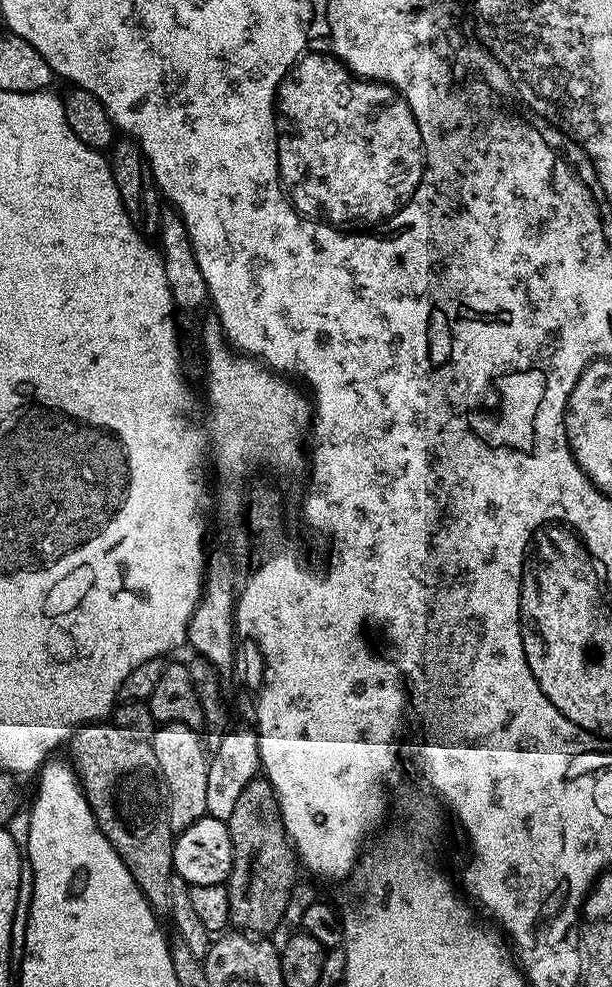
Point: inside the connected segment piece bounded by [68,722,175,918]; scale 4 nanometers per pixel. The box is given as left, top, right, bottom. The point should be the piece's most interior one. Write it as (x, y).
(124, 784)

